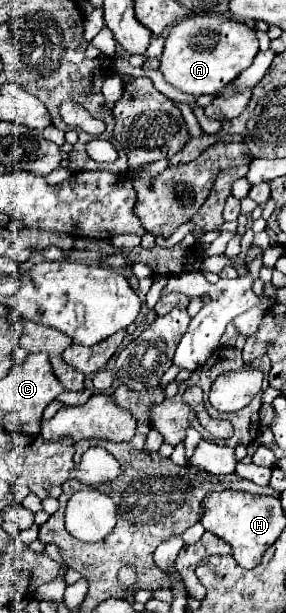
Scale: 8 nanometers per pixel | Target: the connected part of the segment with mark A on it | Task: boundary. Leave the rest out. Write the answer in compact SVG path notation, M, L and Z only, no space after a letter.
M188 17L176 23L160 57L164 79L188 95L212 95L232 83L246 67L252 65L258 53L258 39L252 27L230 17Z

